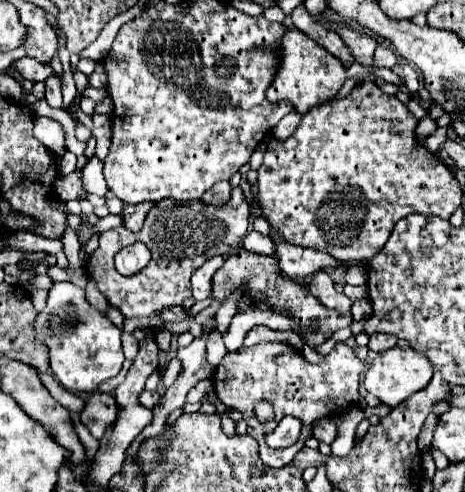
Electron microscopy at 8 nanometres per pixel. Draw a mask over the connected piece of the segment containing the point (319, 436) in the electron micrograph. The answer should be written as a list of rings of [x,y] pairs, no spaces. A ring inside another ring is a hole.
[[[329,417],[317,421],[317,425],[313,427],[313,437],[315,437],[317,441],[331,443],[331,441],[335,439],[335,435],[337,435],[337,427],[335,427],[333,419],[329,419]]]

